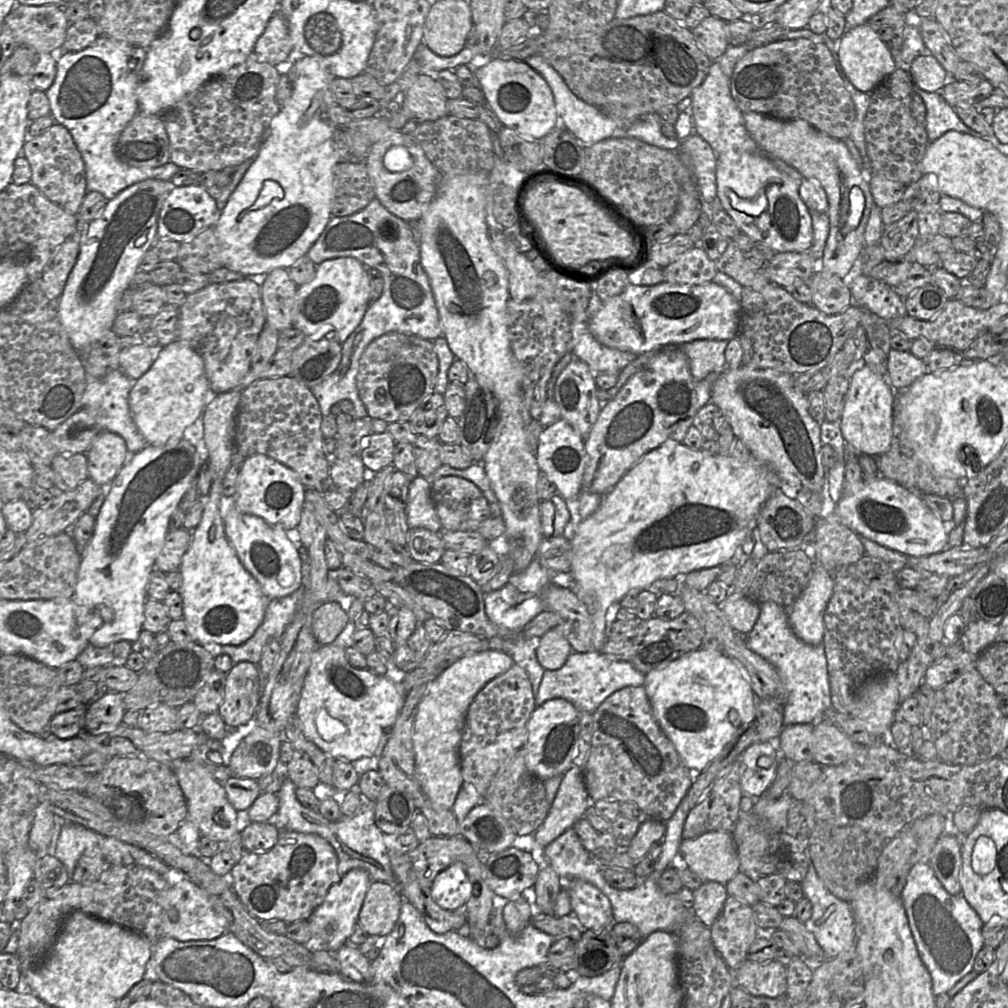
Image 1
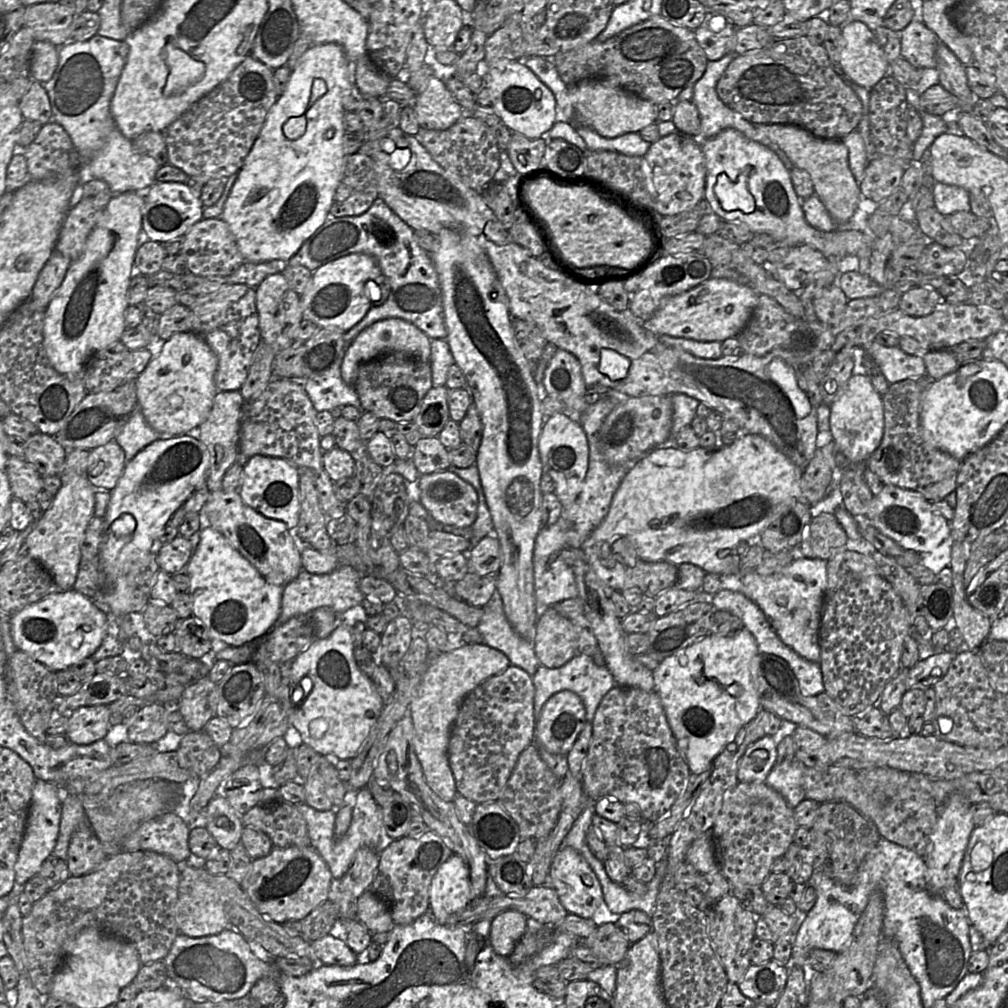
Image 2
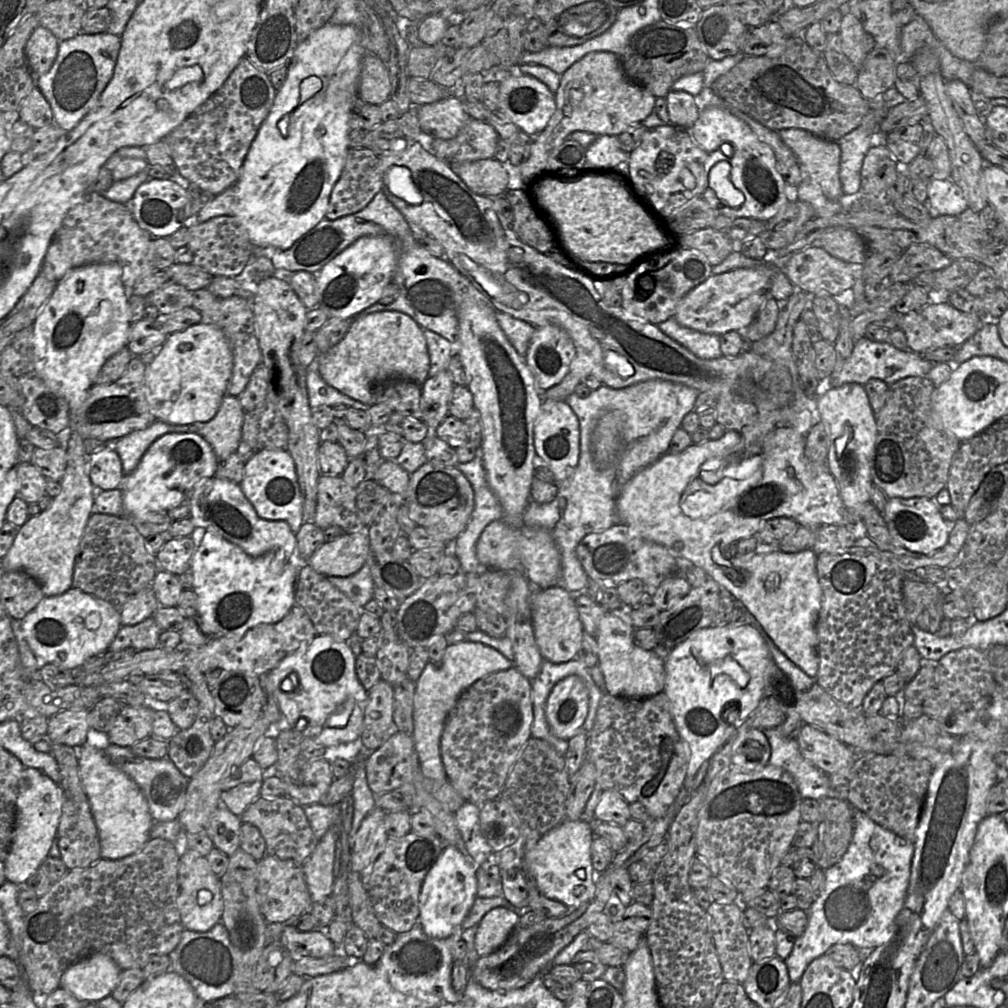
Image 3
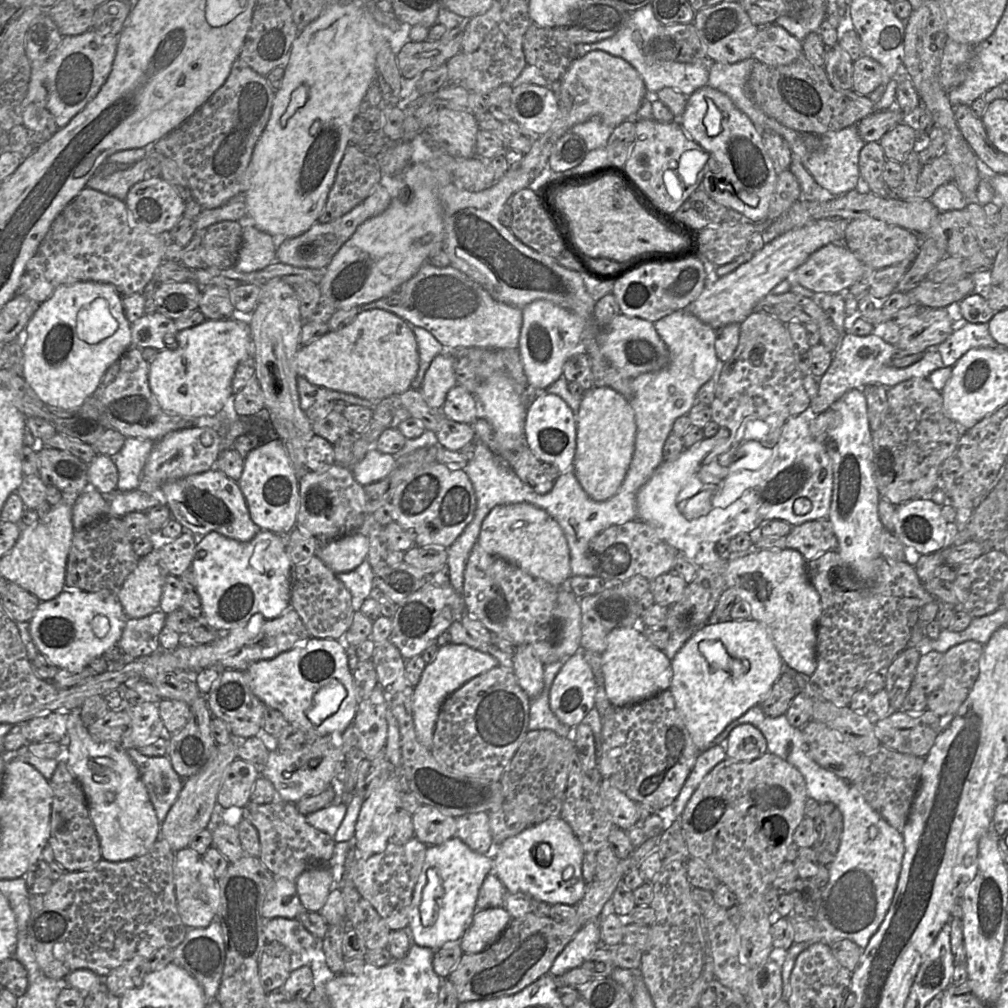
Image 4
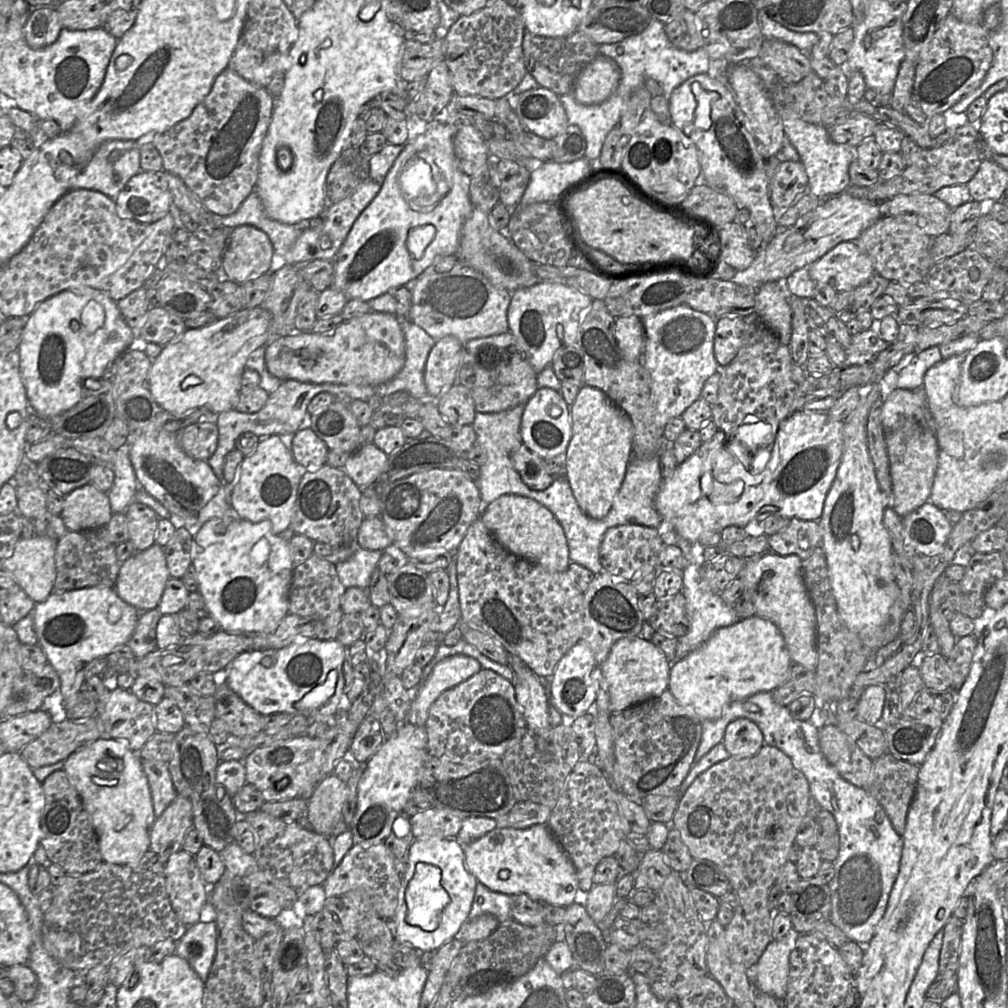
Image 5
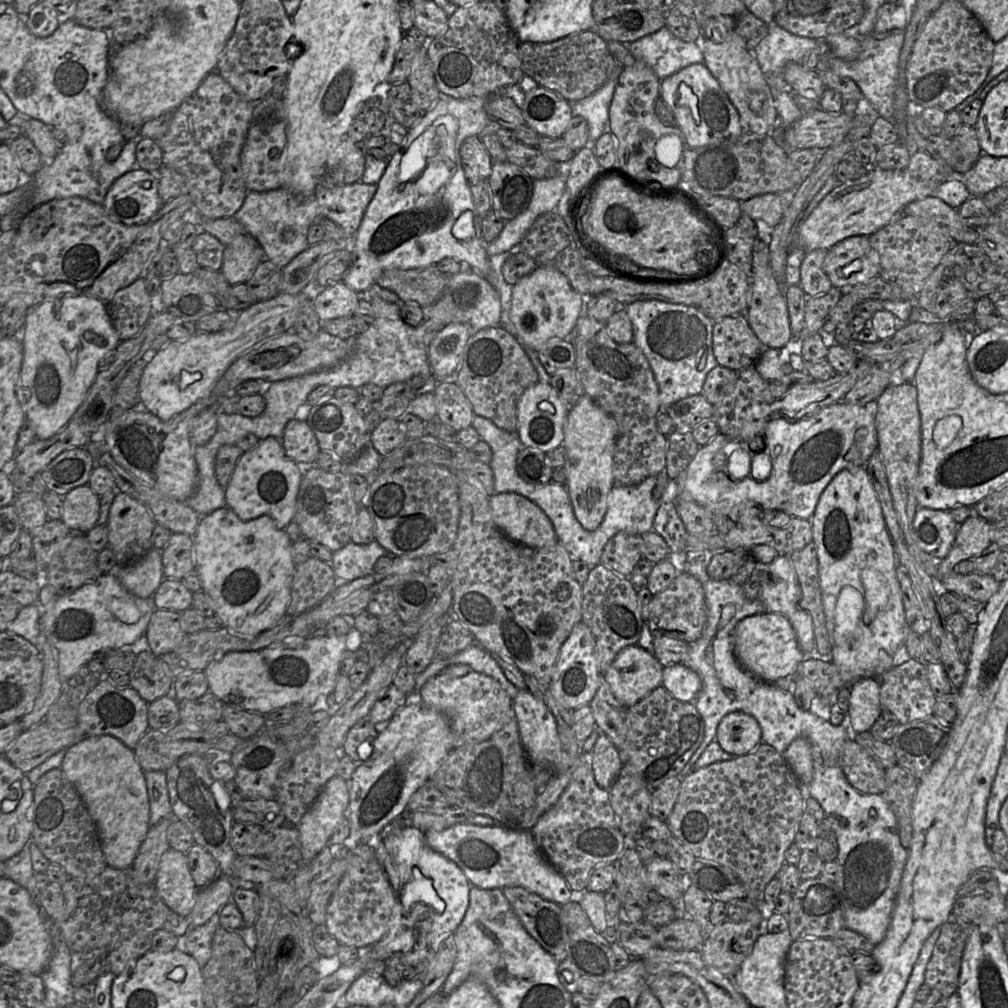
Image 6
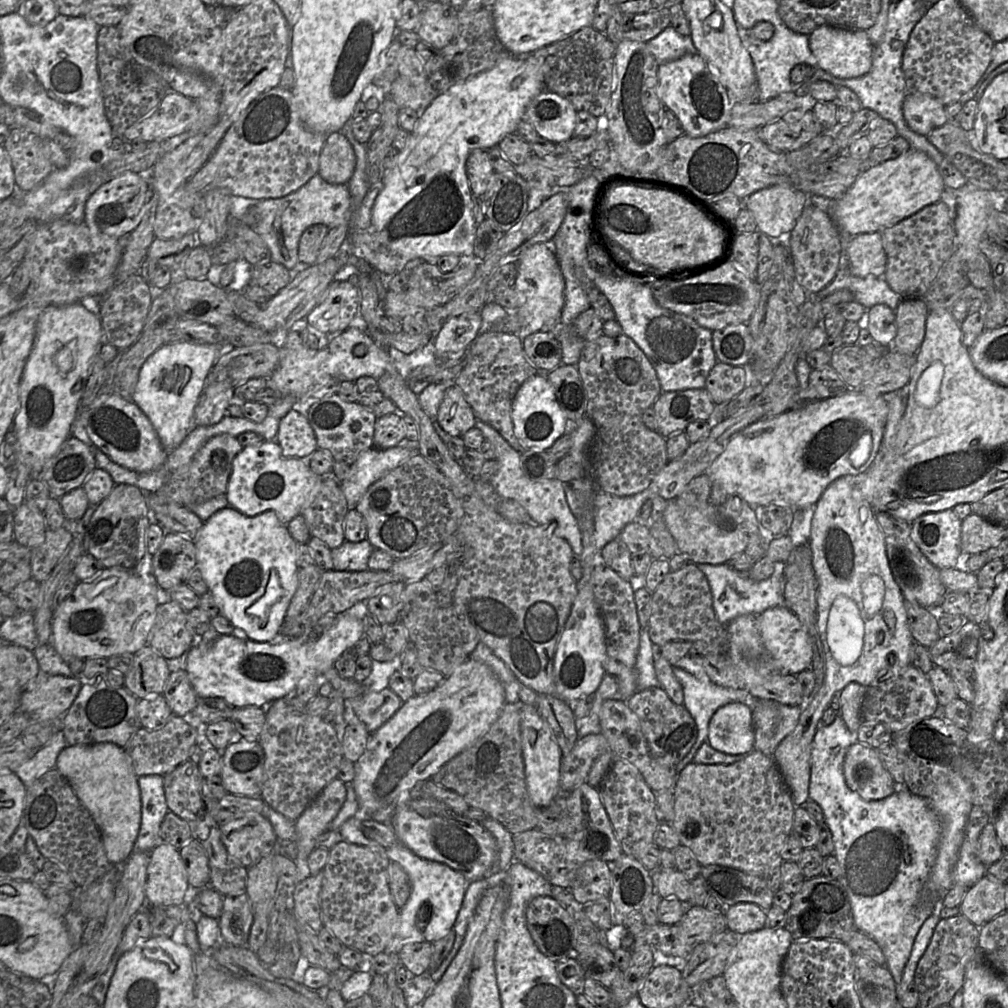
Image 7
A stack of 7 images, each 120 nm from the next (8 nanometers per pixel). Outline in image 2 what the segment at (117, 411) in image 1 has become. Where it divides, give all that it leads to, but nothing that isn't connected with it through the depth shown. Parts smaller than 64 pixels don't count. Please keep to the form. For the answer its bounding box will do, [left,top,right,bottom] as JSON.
[114,407,161,462]

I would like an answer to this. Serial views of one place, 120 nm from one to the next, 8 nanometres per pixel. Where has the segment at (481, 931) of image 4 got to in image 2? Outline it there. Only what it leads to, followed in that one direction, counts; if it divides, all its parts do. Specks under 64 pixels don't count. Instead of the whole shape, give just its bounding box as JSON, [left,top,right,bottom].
[489,910,527,956]

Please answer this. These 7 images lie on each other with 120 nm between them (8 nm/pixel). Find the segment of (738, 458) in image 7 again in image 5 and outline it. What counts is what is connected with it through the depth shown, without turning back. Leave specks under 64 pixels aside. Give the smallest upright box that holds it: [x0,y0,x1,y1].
[655,410,844,543]

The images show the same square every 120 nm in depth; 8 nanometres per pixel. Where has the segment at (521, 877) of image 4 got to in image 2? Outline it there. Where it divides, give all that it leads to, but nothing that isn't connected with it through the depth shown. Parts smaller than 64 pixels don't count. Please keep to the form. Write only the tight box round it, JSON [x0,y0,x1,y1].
[546,846,605,918]

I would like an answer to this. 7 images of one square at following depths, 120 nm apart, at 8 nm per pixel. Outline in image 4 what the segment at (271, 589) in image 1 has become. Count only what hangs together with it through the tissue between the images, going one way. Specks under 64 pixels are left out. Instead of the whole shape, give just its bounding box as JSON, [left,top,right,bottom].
[159,468,262,542]

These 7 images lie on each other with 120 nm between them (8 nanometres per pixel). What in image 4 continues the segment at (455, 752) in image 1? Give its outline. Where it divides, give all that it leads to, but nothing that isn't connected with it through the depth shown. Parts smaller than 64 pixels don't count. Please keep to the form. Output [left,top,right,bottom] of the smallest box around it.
[413,643,498,748]

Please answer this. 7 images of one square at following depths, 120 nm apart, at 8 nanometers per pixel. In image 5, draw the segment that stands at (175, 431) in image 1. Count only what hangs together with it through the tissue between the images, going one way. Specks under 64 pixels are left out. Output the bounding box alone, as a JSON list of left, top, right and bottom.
[149,307,270,415]

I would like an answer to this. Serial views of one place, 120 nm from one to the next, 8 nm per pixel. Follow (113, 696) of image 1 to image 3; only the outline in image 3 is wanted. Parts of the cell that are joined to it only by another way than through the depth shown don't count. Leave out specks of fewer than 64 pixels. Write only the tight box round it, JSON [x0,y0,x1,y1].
[47,709,88,748]

